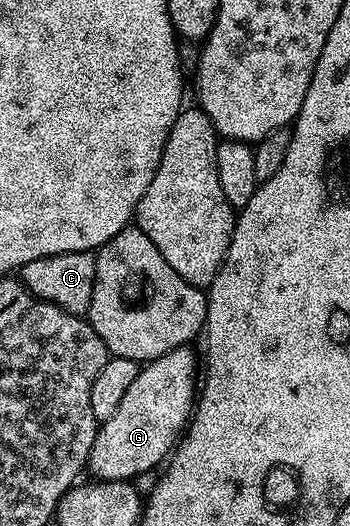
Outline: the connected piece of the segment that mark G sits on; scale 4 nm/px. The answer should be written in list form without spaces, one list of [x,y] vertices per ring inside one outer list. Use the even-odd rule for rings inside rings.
[[[191,345],[174,348],[166,352],[166,356],[147,363],[138,376],[134,376],[114,416],[99,423],[86,467],[93,479],[101,482],[133,480],[140,473],[155,471],[171,455],[185,433],[198,397],[196,354],[192,349]]]

